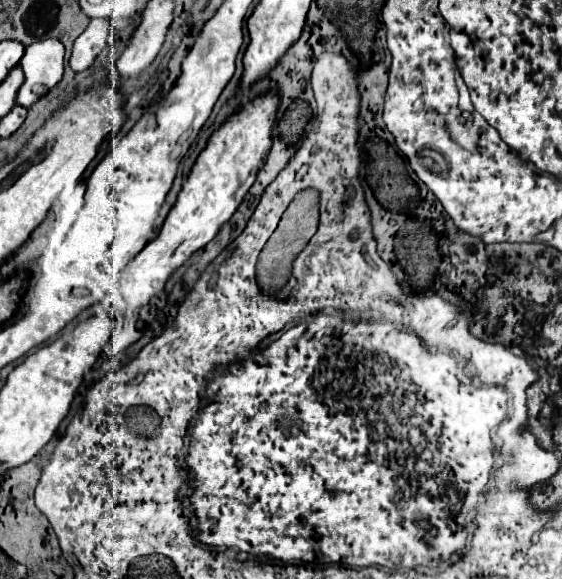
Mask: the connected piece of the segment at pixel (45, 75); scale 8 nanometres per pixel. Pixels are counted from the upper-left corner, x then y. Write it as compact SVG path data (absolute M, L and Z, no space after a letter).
M45 39L25 47L25 55L19 61L25 71L25 83L17 93L17 103L31 107L39 95L33 91L35 85L53 89L63 79L65 47L59 39Z

